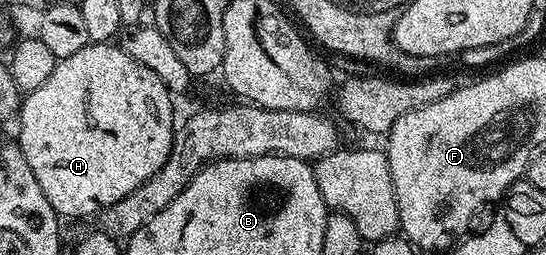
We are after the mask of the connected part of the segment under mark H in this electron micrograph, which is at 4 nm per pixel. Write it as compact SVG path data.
M89 42L80 52L59 58L52 68L52 76L23 97L17 115L16 141L22 150L32 176L36 176L48 204L63 219L86 218L99 210L116 204L132 188L140 188L168 158L172 148L176 121L174 106L168 88L140 60L132 60L128 52L114 42Z

